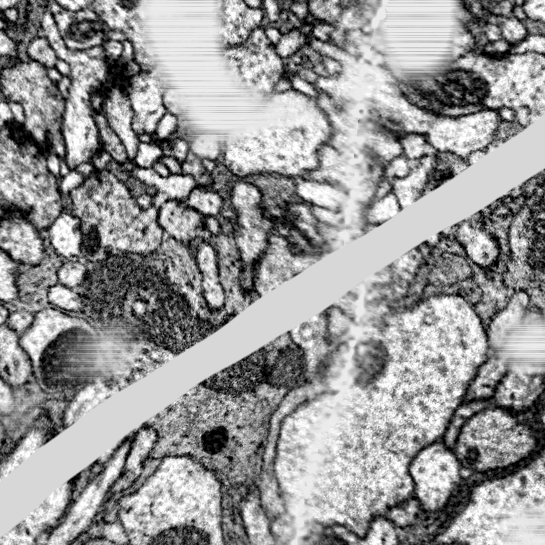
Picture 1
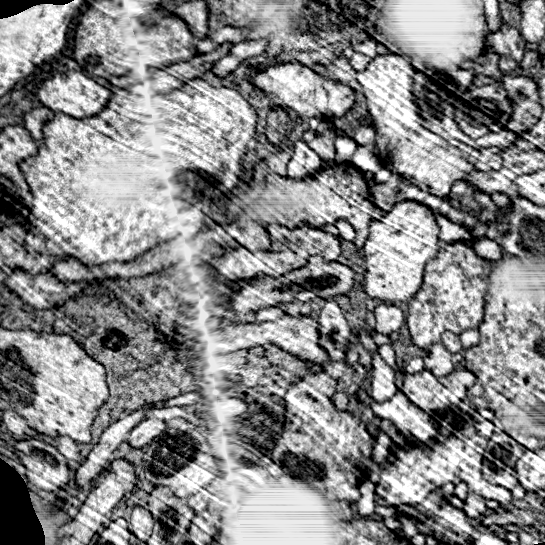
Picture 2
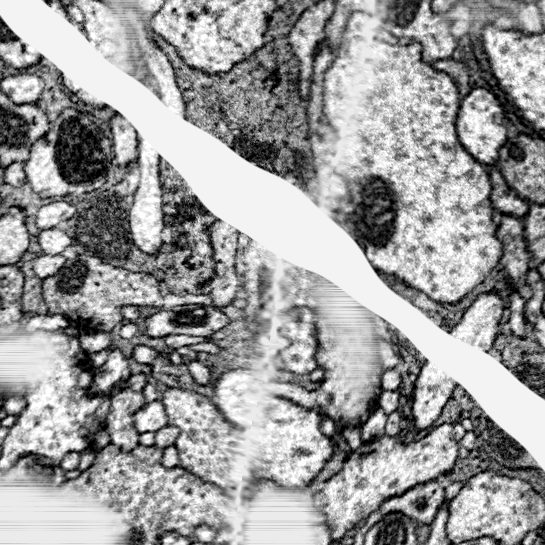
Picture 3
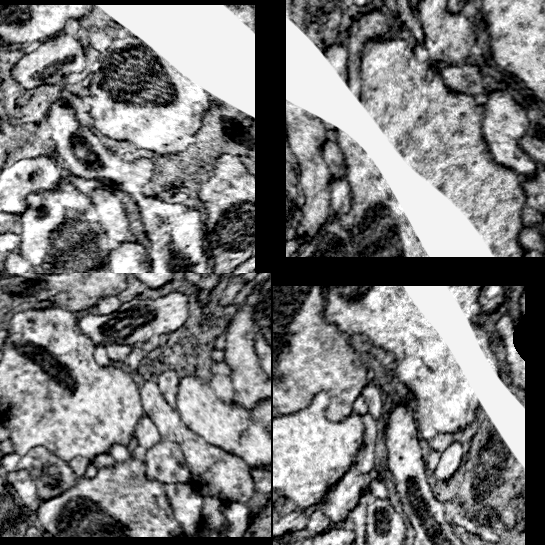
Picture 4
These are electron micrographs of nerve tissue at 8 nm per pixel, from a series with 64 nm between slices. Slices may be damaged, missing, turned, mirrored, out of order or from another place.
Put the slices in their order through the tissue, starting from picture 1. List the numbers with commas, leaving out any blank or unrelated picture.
1, 2, 3, 4

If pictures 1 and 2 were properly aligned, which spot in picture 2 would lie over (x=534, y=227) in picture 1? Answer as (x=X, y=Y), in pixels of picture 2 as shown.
(x=317, y=33)

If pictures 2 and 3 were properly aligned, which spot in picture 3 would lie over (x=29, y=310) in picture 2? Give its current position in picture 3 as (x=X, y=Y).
(x=293, y=9)

